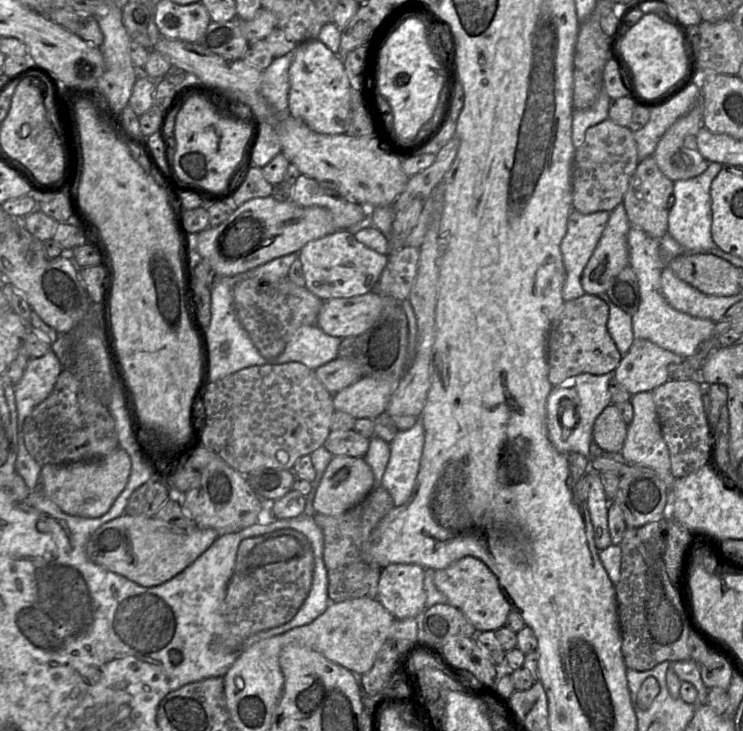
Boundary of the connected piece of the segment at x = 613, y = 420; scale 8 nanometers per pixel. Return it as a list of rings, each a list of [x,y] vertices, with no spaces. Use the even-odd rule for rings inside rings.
[[[608,405],[596,418],[592,441],[605,452],[621,452],[624,445],[627,426],[615,405]]]

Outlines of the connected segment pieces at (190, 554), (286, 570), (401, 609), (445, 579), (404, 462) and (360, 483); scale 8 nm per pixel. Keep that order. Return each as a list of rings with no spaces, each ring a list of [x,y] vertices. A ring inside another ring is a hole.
[[[127,513],[103,524],[89,538],[86,554],[94,563],[144,587],[167,582],[192,564],[220,536],[212,528],[196,527],[188,535],[172,532],[173,524]]]
[[[280,529],[243,540],[236,555],[236,564],[223,602],[222,633],[215,636],[212,649],[231,653],[252,635],[289,622],[307,599],[313,579],[314,556],[309,540],[293,529]]]
[[[392,563],[381,570],[377,599],[396,619],[415,618],[426,609],[425,569],[418,564]]]
[[[465,556],[444,569],[436,570],[434,582],[436,587],[447,597],[448,603],[458,608],[477,631],[496,631],[504,626],[507,616],[511,611],[511,606],[501,592],[495,574],[479,559]]]
[[[421,418],[414,426],[398,431],[390,444],[390,456],[382,478],[382,486],[388,491],[394,505],[403,505],[411,496],[424,445],[424,429]]]
[[[333,456],[315,492],[315,514],[338,516],[360,503],[373,488],[373,472],[363,457]]]

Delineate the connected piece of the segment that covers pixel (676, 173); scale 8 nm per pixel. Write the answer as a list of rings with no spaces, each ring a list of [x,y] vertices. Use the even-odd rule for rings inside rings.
[[[700,103],[691,108],[685,115],[679,118],[663,135],[657,144],[653,153],[653,157],[661,170],[661,172],[670,180],[687,180],[702,174],[709,166],[709,162],[705,160],[697,151],[696,135],[703,127],[703,113]],[[683,152],[693,158],[693,166],[690,169],[679,169],[672,164],[672,157]]]

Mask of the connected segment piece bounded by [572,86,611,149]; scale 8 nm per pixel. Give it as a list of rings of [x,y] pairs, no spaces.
[[[604,86],[595,103],[585,110],[573,110],[572,114],[572,143],[575,149],[581,146],[585,132],[589,127],[609,118],[609,102],[611,98]]]

